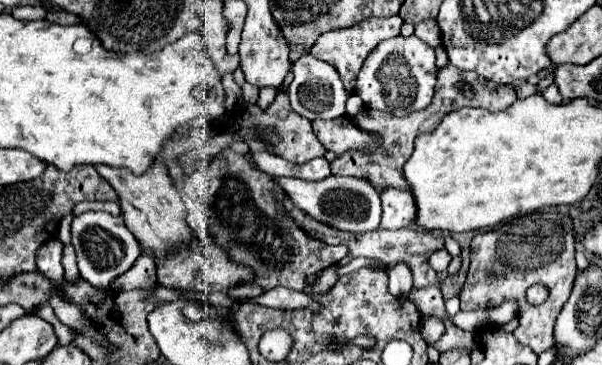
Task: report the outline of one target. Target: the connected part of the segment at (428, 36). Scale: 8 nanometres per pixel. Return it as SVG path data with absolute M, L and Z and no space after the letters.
M435 19L431 21L423 21L423 23L417 23L415 25L415 35L419 39L423 39L427 45L431 47L439 47L441 45L441 31L439 31L439 25Z

